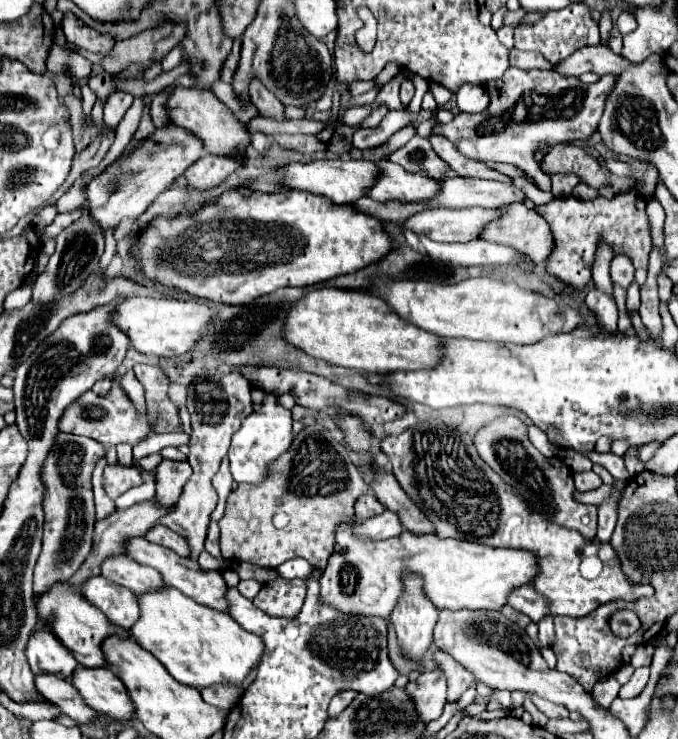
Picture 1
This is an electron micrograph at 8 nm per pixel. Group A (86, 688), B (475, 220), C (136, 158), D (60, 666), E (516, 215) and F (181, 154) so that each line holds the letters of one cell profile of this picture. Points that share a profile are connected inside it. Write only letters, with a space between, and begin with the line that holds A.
A
B
C F
D
E

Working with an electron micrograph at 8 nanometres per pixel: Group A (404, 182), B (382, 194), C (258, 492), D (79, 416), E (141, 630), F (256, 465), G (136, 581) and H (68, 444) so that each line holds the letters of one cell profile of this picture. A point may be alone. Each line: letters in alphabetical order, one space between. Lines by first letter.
A B
C
D
E
F
G
H

